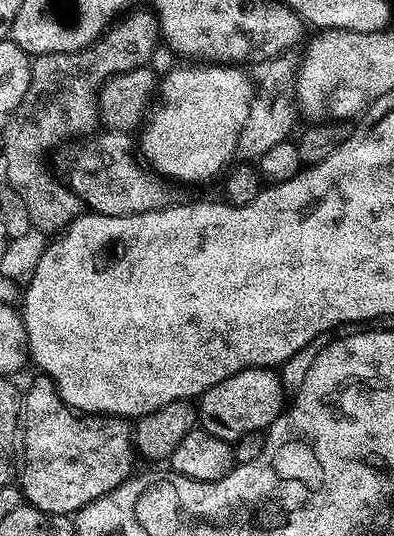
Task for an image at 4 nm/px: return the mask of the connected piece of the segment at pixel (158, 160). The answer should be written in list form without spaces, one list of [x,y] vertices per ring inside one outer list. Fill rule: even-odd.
[[[219,61],[188,63],[190,63],[188,67],[175,67],[164,79],[162,76],[158,80],[157,98],[154,100],[155,108],[153,108],[153,103],[138,132],[140,135],[139,139],[137,135],[137,151],[142,162],[156,176],[164,180],[176,179],[179,183],[207,183],[210,179],[217,178],[218,180],[228,170],[232,160],[236,158],[241,131],[245,129],[245,121],[249,121],[251,112],[253,79],[248,72],[246,75],[243,72],[246,70],[239,65],[224,65]]]

